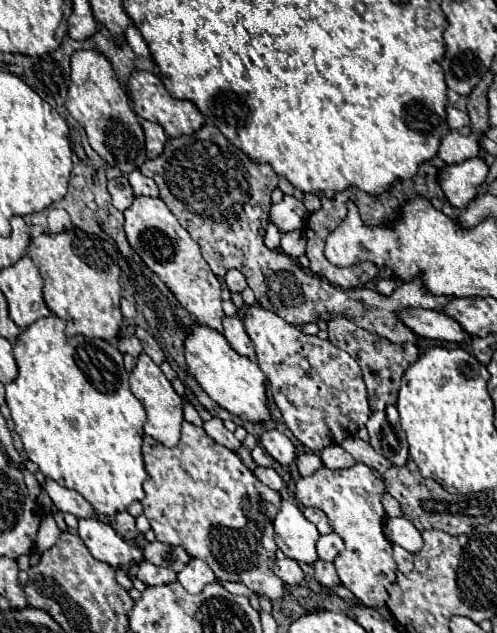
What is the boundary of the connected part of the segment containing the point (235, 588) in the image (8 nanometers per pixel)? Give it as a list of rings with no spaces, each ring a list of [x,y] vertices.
[[[217,579],[217,581],[220,583],[220,585],[225,587],[225,589],[227,589],[232,594],[238,594],[238,595],[243,595],[247,597],[251,597],[253,594],[253,592],[242,583],[219,581],[219,579]]]

